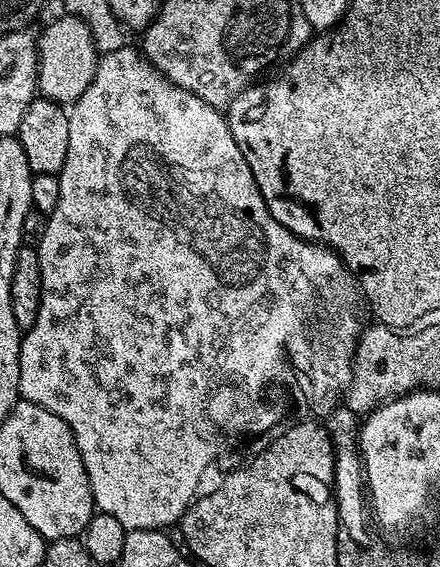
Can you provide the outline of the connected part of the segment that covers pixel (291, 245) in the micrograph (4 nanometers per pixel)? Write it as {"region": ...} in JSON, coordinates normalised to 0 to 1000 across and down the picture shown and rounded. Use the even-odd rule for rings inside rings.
{"region":[[[284,79],[261,92],[234,95],[223,106],[220,125],[209,136],[207,148],[191,157],[189,168],[170,176],[155,196],[159,212],[155,213],[155,277],[145,277],[145,291],[132,303],[132,325],[136,326],[136,354],[127,354],[127,369],[107,384],[100,418],[89,425],[84,439],[91,453],[91,496],[95,497],[95,515],[91,517],[91,552],[82,552],[82,573],[73,573],[68,582],[57,586],[45,608],[45,679],[41,681],[43,698],[57,709],[80,711],[109,728],[127,728],[136,743],[164,757],[173,785],[182,792],[182,806],[191,813],[191,827],[200,834],[200,848],[209,855],[209,877],[214,892],[223,901],[245,905],[282,926],[286,938],[336,933],[355,937],[361,933],[386,933],[386,928],[402,924],[414,910],[423,907],[432,889],[441,884],[432,868],[441,862],[450,838],[466,827],[468,817],[505,795],[505,788],[523,788],[532,774],[550,774],[550,767],[568,767],[568,760],[595,760],[595,753],[607,753],[614,762],[625,755],[614,748],[614,739],[623,739],[620,725],[609,714],[607,698],[595,691],[598,677],[625,663],[636,651],[639,630],[648,621],[648,612],[668,593],[677,591],[677,582],[695,563],[695,556],[709,549],[725,549],[741,541],[741,533],[750,526],[736,511],[743,510],[755,492],[773,496],[789,485],[784,464],[777,451],[766,443],[750,441],[748,436],[727,429],[707,429],[700,422],[686,422],[680,414],[666,414],[609,369],[600,347],[586,332],[586,321],[573,312],[573,298],[564,298],[564,284],[555,284],[555,270],[545,270],[545,256],[523,233],[523,220],[516,205],[498,190],[482,189],[464,180],[455,171],[445,171],[434,160],[420,160],[414,153],[402,153],[391,143],[382,143],[352,122],[320,88],[305,90],[295,79]]]}

